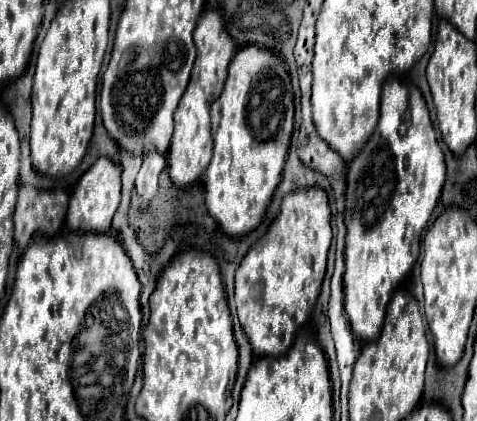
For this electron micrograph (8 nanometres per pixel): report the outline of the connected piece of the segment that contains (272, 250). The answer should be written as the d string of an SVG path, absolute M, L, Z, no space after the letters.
M322 189L294 191L284 197L280 215L266 235L248 251L236 271L236 305L240 325L260 357L286 353L316 305L326 273L326 255L332 241L330 207Z

